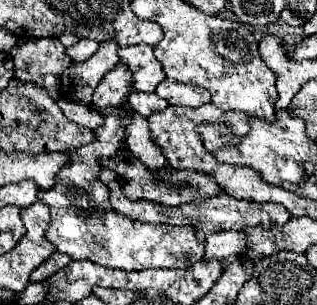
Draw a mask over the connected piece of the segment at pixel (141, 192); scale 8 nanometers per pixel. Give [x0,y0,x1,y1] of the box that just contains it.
[101,150,221,206]

